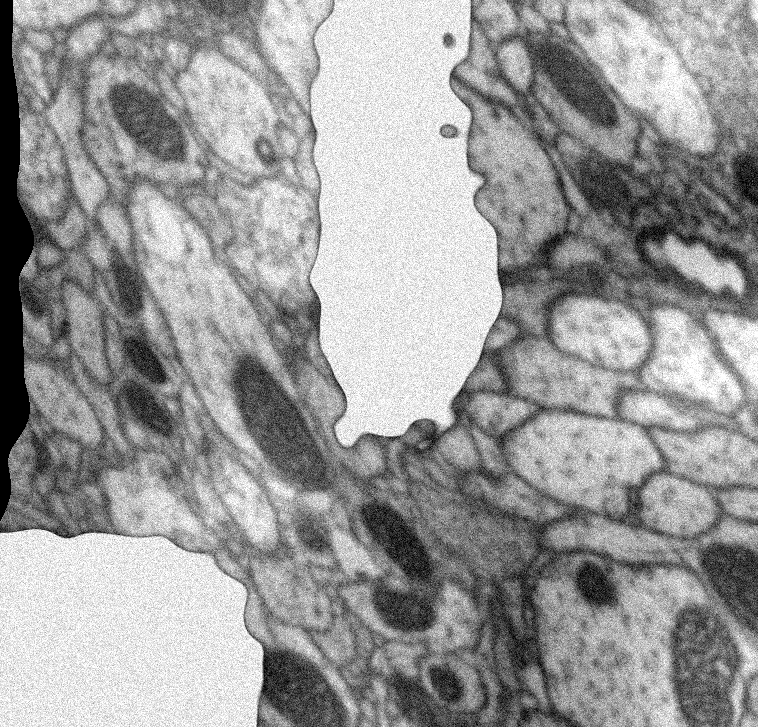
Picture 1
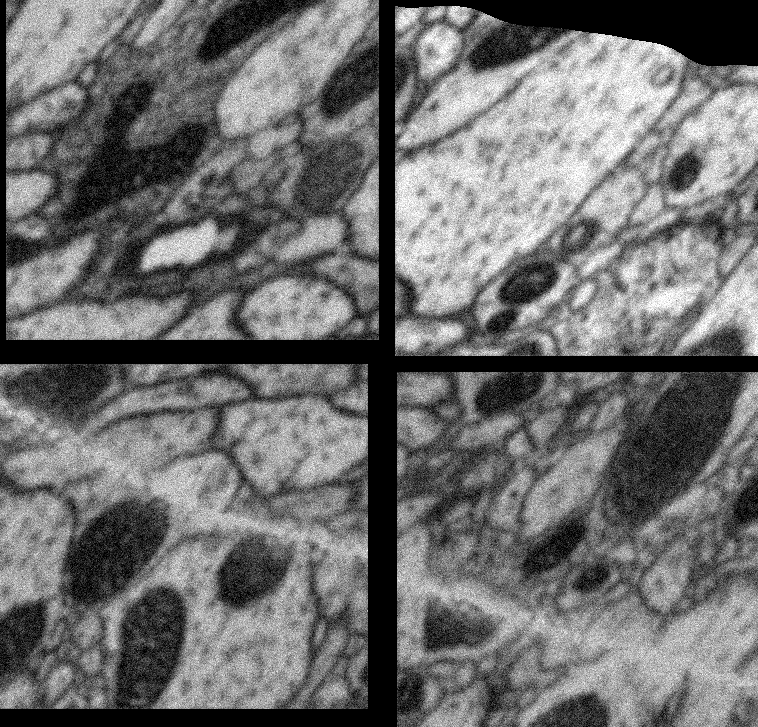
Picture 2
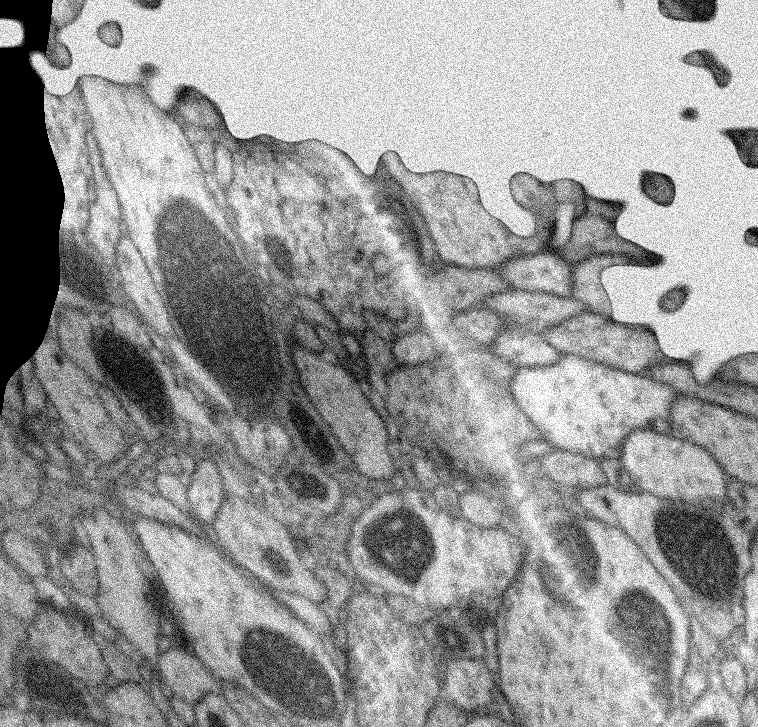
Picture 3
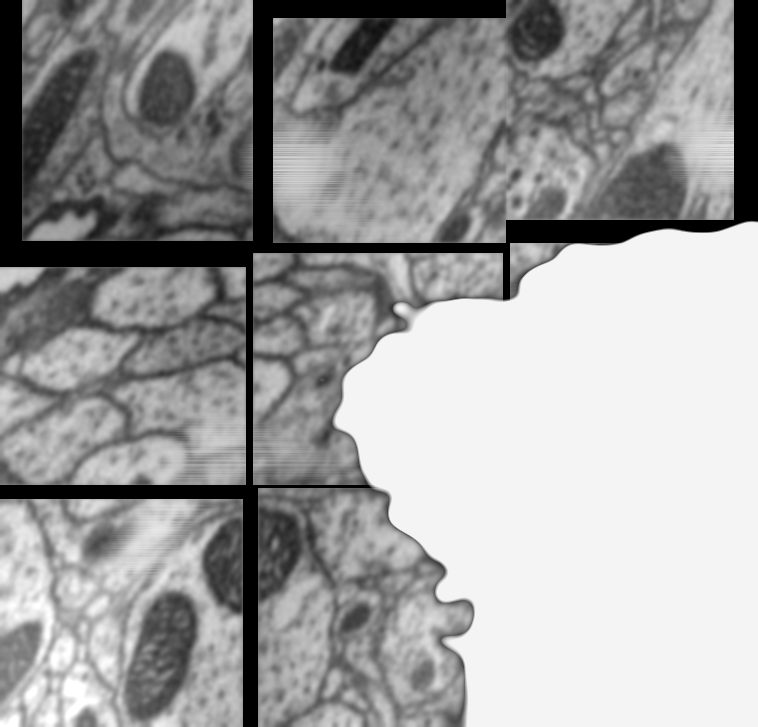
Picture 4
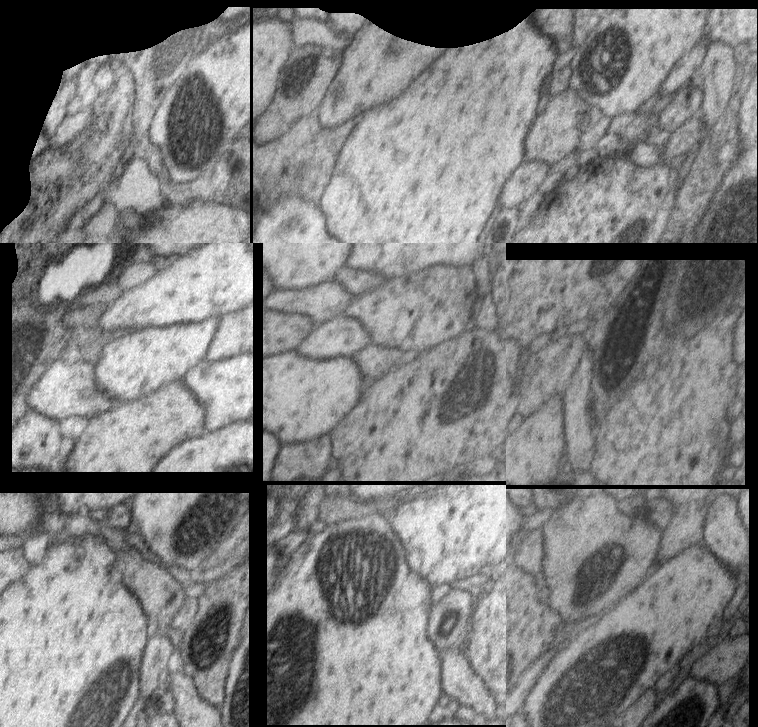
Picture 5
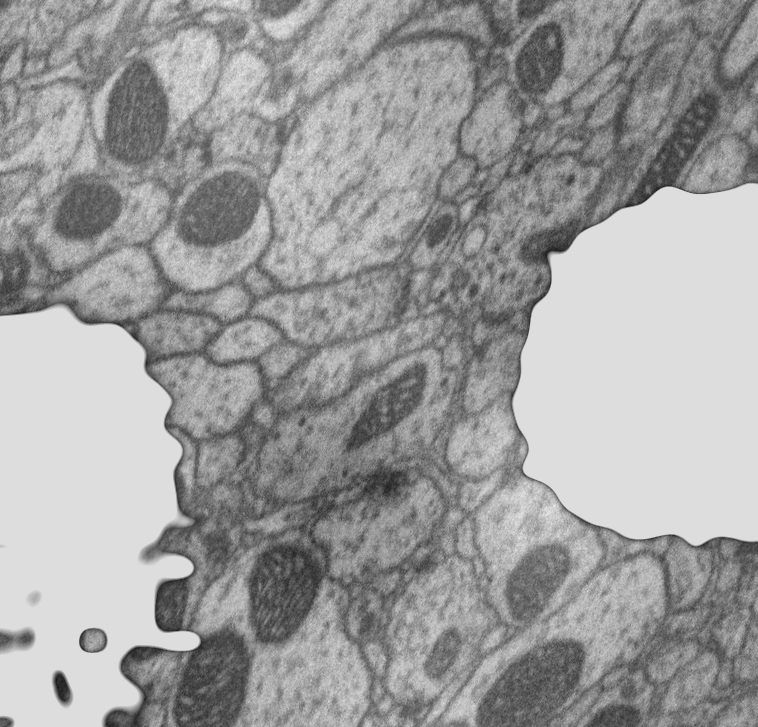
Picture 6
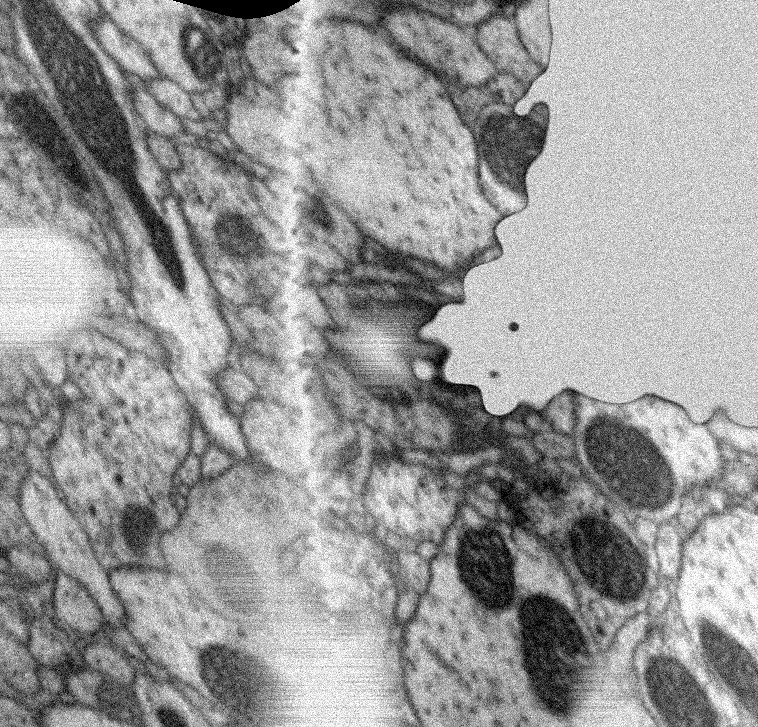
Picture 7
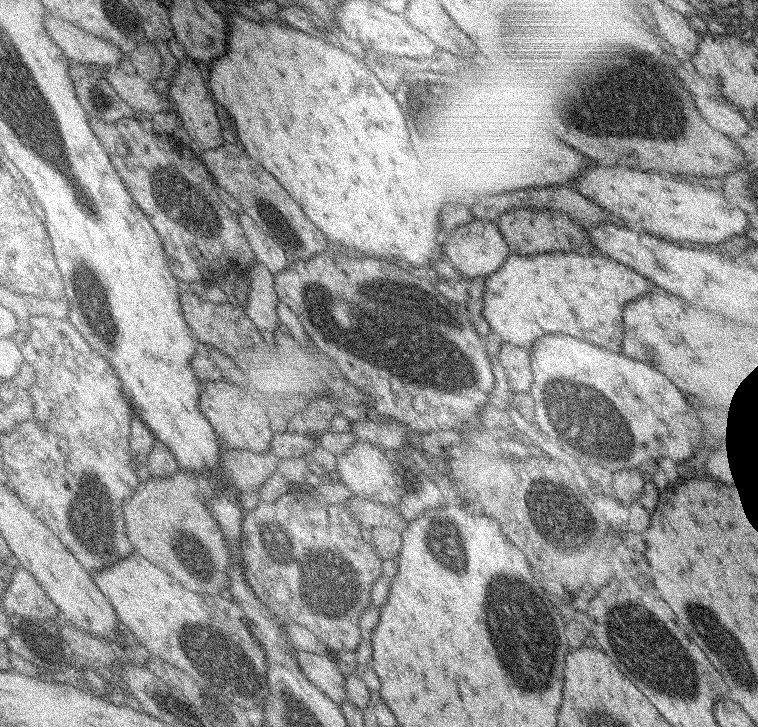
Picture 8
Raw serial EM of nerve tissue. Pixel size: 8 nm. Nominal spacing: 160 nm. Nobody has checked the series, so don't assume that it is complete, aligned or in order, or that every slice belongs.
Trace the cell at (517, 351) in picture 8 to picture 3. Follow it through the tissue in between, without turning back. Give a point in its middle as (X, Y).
(567, 469)

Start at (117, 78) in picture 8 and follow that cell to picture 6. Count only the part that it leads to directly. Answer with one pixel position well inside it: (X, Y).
(604, 79)

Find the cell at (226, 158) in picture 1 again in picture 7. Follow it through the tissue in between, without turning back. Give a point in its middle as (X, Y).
(161, 17)

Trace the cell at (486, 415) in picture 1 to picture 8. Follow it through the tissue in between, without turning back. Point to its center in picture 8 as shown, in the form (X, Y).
(477, 250)

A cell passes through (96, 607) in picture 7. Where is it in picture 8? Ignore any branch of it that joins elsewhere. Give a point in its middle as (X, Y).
(26, 597)

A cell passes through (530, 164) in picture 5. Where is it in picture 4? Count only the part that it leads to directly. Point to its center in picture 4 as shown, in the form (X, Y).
(501, 181)

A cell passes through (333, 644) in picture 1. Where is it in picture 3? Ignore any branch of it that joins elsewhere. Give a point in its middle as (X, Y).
(340, 590)

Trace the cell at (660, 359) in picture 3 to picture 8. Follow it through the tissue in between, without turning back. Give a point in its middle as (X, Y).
(527, 232)

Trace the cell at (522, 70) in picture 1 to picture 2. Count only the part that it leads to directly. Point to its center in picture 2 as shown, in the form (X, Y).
(435, 51)

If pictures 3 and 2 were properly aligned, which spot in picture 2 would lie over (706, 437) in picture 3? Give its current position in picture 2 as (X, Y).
(158, 441)

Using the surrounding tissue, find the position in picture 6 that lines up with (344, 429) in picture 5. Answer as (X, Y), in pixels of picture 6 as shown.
(268, 437)

